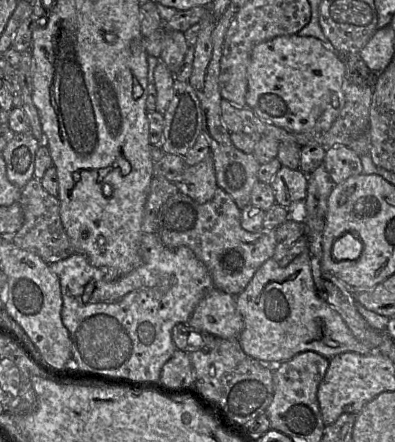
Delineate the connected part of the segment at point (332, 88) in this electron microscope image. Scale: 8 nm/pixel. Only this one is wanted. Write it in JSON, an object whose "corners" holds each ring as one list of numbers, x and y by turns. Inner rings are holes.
{"corners":[[299,34,279,36,257,44,247,68,246,104,262,121,301,133,326,131,345,103,345,65,329,42]]}

